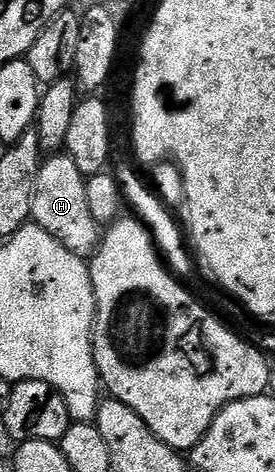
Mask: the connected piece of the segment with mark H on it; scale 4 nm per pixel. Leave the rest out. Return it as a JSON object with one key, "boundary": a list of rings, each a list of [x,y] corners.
{"boundary":[[[67,155],[52,157],[41,164],[38,171],[38,184],[34,186],[34,207],[32,221],[46,235],[54,235],[66,251],[74,251],[74,255],[90,259],[100,248],[102,227],[90,215],[90,203],[86,199],[87,180],[82,171],[74,164],[74,159]]]}

